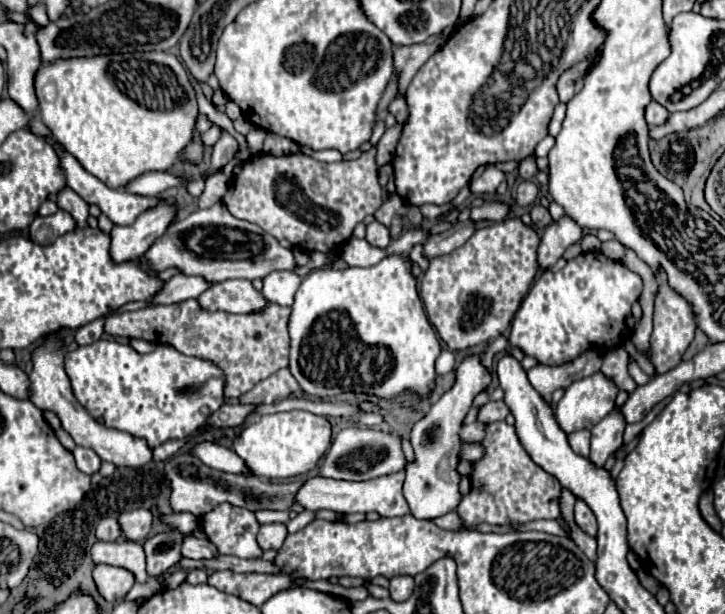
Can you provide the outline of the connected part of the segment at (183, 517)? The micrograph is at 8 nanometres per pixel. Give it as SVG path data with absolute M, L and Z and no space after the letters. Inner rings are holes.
M176 513L176 515L168 515L168 517L164 517L164 521L166 521L170 527L182 529L184 533L194 531L194 529L198 527L198 519L196 519L192 513Z

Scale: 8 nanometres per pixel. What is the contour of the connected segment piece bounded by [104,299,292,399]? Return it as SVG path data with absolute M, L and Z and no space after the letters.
M186 299L174 305L152 305L138 311L110 315L106 317L104 331L114 337L138 337L150 343L166 343L176 347L184 355L214 361L226 373L226 399L236 399L278 369L288 367L290 311L290 307L270 303L270 309L266 309L266 313L206 313L196 299Z

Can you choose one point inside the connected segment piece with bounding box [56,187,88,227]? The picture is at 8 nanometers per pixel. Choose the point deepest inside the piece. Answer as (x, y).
(68, 199)

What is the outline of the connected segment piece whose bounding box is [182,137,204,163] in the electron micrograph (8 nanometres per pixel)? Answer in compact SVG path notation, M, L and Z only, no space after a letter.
M196 137L196 139L186 147L186 151L182 153L182 157L190 159L192 163L198 163L198 161L202 159L202 151L204 151L204 145L202 145L202 143L200 143L200 139Z

